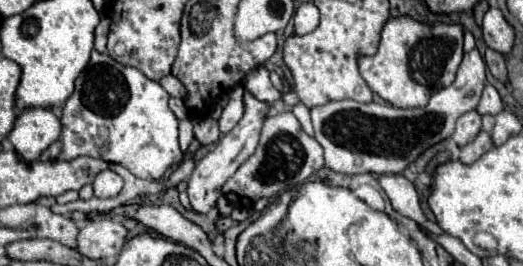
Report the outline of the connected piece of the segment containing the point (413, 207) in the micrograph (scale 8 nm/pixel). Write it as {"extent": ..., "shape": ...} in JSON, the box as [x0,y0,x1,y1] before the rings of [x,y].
{"extent":[378,174,442,234],"shape":[[[382,174],[382,176],[378,176],[378,182],[384,188],[384,192],[390,198],[396,212],[412,218],[414,222],[418,222],[432,234],[442,234],[442,228],[424,216],[416,188],[408,178],[404,178],[402,174]]]}

